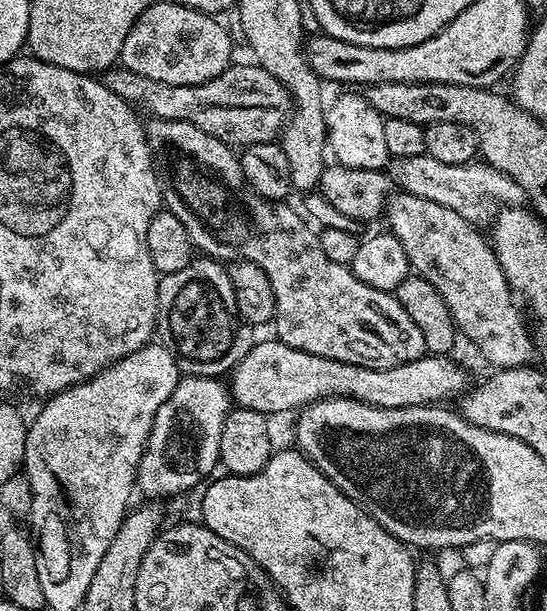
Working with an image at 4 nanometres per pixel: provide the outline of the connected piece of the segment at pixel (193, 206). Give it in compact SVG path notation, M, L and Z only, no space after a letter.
M151 118L149 122L145 124L146 140L148 141L154 170L158 172L158 187L162 191L162 202L165 210L171 211L176 217L180 217L184 229L188 229L188 237L203 256L219 261L233 261L236 259L252 261L256 265L260 265L260 269L264 269L264 273L268 273L268 281L272 281L272 293L276 297L276 309L272 320L273 334L281 343L292 345L292 349L300 349L304 353L316 353L329 359L344 361L352 365L364 365L365 367L394 367L398 363L416 361L427 354L420 328L416 326L416 321L412 321L412 317L408 317L408 313L404 313L404 305L400 305L398 298L391 292L372 289L372 285L364 285L364 281L360 281L360 277L351 273L347 264L328 261L328 257L324 257L324 249L320 249L320 241L315 228L309 222L306 222L307 224L302 223L303 216L301 214L298 216L289 207L289 202L265 199L265 197L258 195L254 188L246 182L246 178L242 175L242 160L231 144L204 133L204 129L196 129L196 125L192 125L188 121Z

